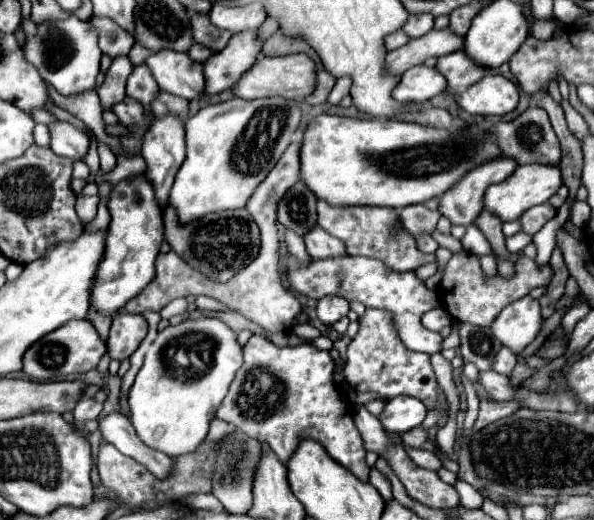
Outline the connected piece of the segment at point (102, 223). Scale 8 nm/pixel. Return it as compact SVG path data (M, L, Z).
M104 196L98 205L98 210L95 219L85 226L87 232L95 232L96 230L106 230L110 222L110 214L108 212L107 204L108 196Z

